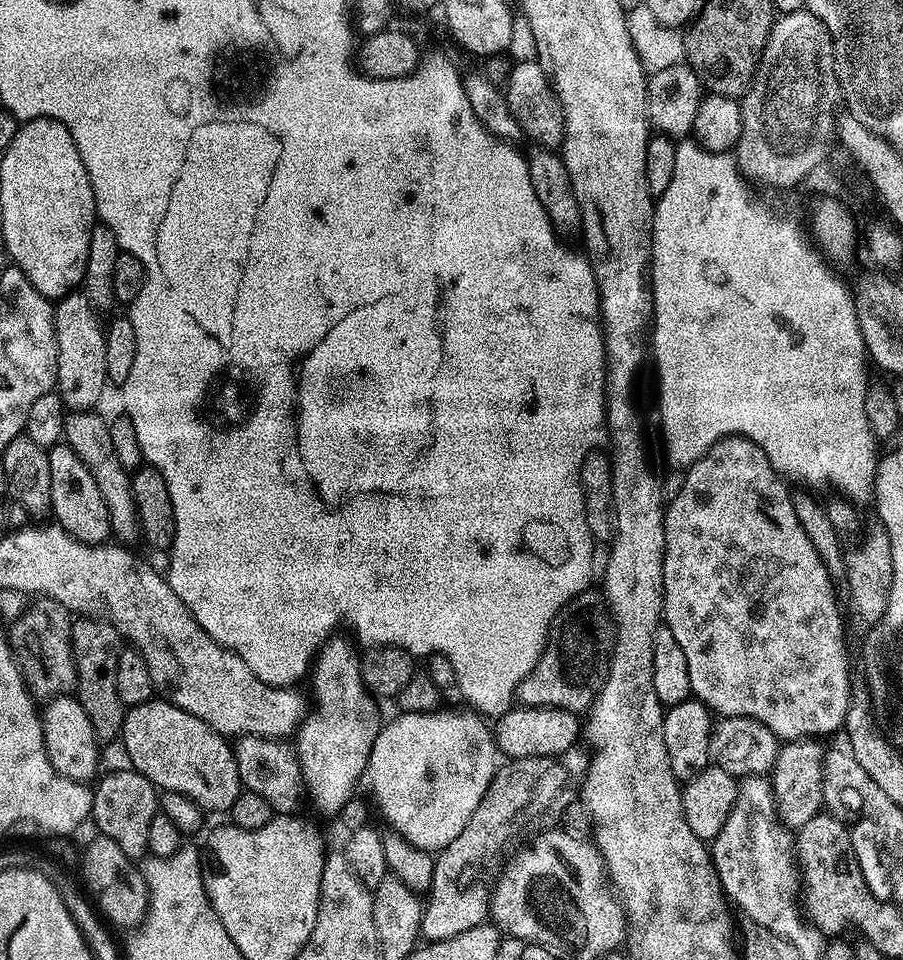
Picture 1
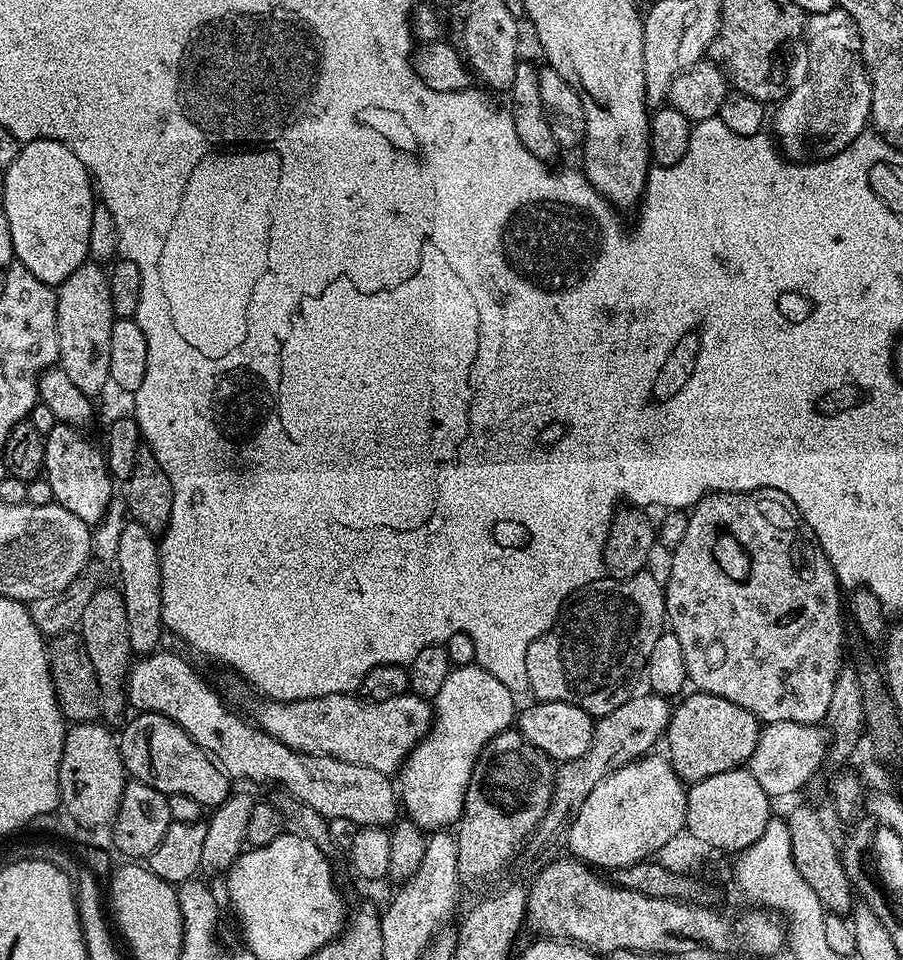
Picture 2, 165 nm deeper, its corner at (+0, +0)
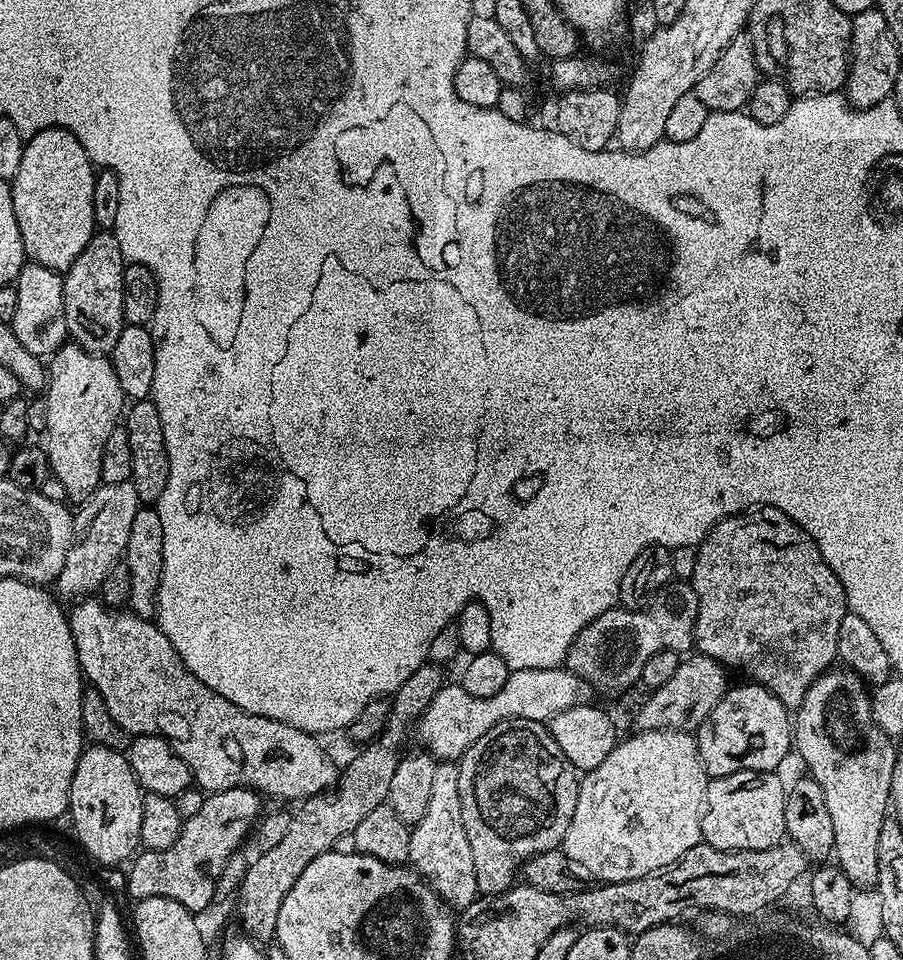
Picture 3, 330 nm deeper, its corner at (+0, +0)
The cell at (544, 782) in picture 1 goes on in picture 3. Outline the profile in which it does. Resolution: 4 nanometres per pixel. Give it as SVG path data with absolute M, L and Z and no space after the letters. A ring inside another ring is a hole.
M692 654L681 659L678 670L674 670L674 675L670 677L670 682L647 693L648 697L636 712L635 727L641 732L661 732L664 728L675 732L692 732L699 728L710 710L714 710L714 706L718 706L720 699L728 692L730 681L727 675L729 673L724 665L709 656Z

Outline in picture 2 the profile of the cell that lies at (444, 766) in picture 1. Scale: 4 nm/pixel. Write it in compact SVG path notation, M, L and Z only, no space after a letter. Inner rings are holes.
M479 664L453 667L434 697L432 727L398 773L398 800L407 819L425 830L444 830L459 821L478 754L490 738L513 727L518 716L516 700L494 674Z

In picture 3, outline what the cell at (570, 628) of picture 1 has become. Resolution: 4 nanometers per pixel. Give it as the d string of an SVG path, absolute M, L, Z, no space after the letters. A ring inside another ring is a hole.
M673 582L663 589L660 598L657 604L644 606L649 608L637 610L617 606L594 618L594 622L584 627L570 646L566 661L568 671L583 680L589 689L624 692L632 683L635 685L639 681L642 666L646 666L646 661L654 658L654 654L662 650L687 653L694 644L698 618L698 598L692 585Z

